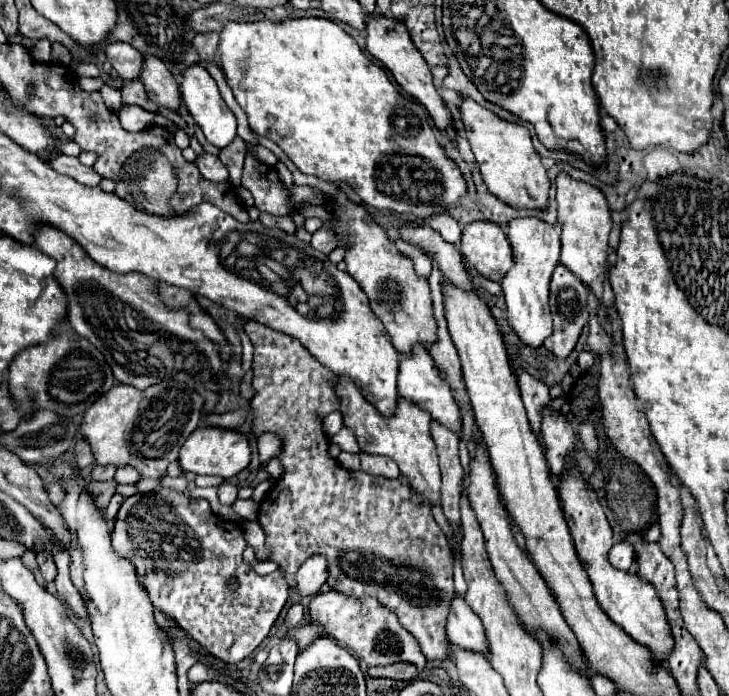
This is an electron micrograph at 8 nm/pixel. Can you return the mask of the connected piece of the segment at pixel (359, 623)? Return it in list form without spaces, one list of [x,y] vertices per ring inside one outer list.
[[[330,589],[328,593],[316,593],[308,605],[308,611],[314,621],[326,627],[332,639],[352,649],[366,665],[392,665],[406,661],[420,669],[426,667],[426,657],[422,655],[414,635],[400,625],[396,613],[374,597],[350,597]]]

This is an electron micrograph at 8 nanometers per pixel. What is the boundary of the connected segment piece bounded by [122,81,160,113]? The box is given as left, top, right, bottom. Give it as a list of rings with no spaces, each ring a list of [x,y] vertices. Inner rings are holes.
[[[140,81],[124,83],[124,87],[122,87],[122,99],[124,99],[124,103],[138,105],[138,107],[142,107],[146,111],[152,111],[152,113],[160,111],[160,107],[148,99],[148,95],[144,91],[144,85]]]

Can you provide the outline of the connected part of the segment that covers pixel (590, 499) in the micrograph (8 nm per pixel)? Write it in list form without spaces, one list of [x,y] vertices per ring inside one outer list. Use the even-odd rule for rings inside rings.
[[[576,469],[566,471],[560,479],[560,497],[562,497],[560,501],[562,501],[564,517],[568,521],[570,533],[576,543],[578,557],[590,577],[596,601],[600,603],[602,611],[606,611],[610,621],[616,623],[626,635],[636,639],[636,643],[648,647],[650,657],[654,659],[656,665],[666,665],[666,659],[668,659],[666,655],[670,655],[670,651],[674,649],[674,637],[670,631],[670,623],[666,619],[664,605],[662,605],[656,589],[652,587],[652,583],[648,583],[646,579],[632,575],[628,571],[616,569],[608,561],[608,551],[614,545],[612,527],[610,527],[610,523],[604,515],[604,509],[598,503],[598,497],[592,491],[590,483],[586,483]]]

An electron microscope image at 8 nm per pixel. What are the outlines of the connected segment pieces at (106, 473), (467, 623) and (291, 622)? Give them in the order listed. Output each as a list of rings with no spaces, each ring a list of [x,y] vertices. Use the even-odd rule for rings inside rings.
[[[98,465],[98,467],[90,473],[90,477],[92,477],[94,481],[108,481],[108,479],[114,477],[114,473],[116,473],[116,467],[114,467],[114,465]]]
[[[454,597],[452,605],[450,605],[448,635],[454,645],[458,645],[466,651],[476,651],[476,653],[484,655],[486,659],[490,657],[490,647],[486,641],[482,621],[478,619],[478,615],[474,615],[470,605],[460,597]]]
[[[294,603],[294,605],[288,609],[288,613],[286,613],[286,619],[284,619],[286,627],[288,627],[288,629],[298,627],[298,625],[302,623],[302,615],[304,615],[304,607],[302,607],[302,603]]]

